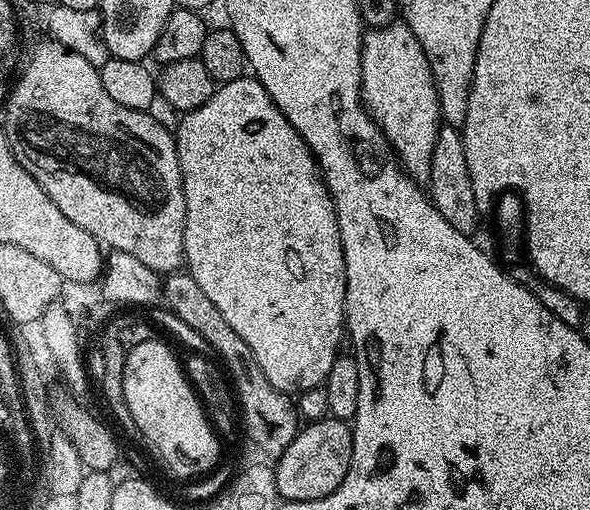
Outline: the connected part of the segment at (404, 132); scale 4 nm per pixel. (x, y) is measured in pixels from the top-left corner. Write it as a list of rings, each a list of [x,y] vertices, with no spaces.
[[[404,20],[364,31],[361,39],[361,96],[381,133],[393,146],[398,163],[414,180],[429,177],[431,154],[441,127],[439,96],[427,56]]]

